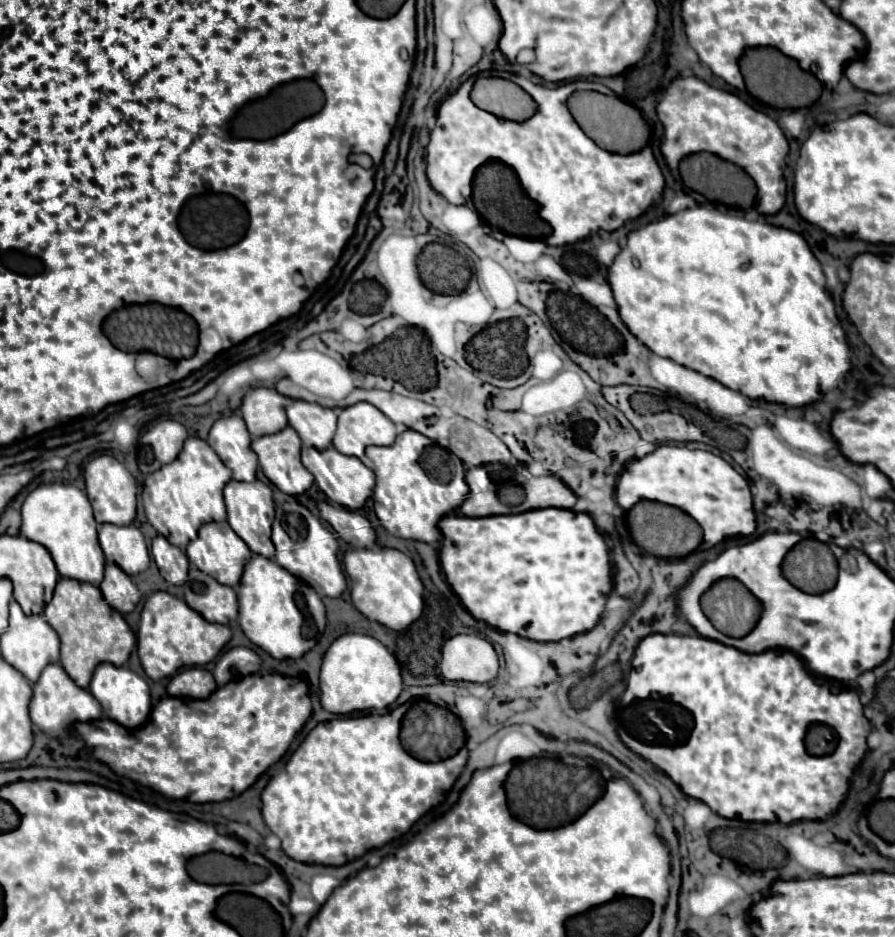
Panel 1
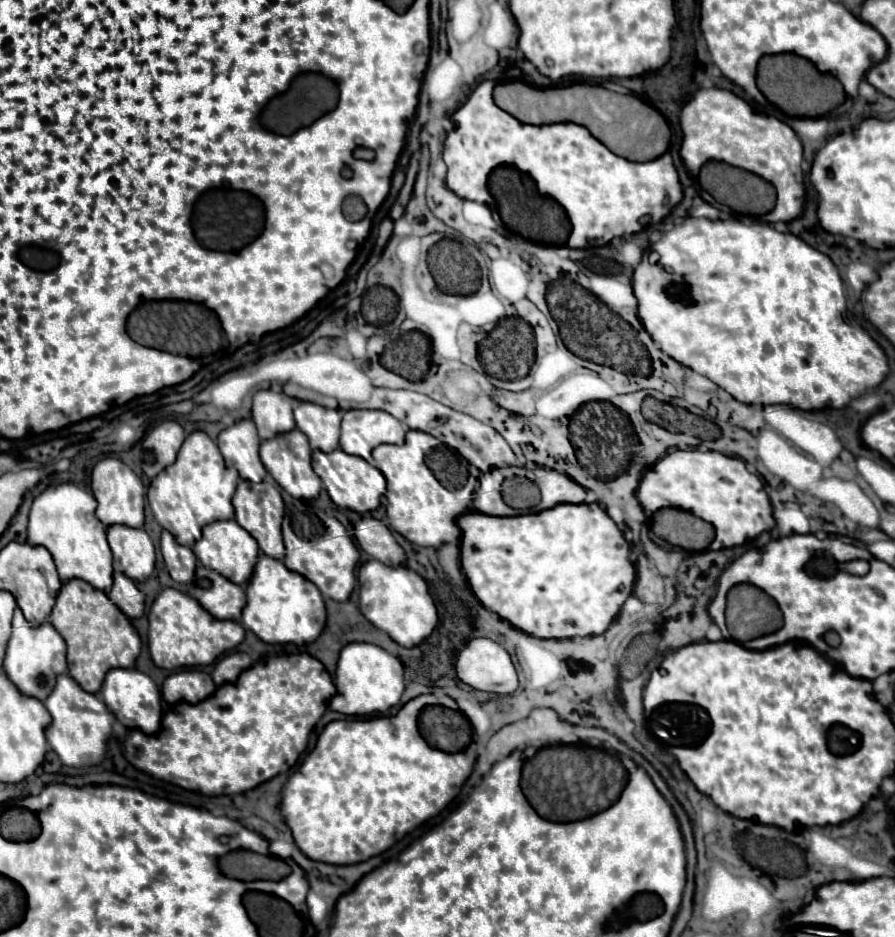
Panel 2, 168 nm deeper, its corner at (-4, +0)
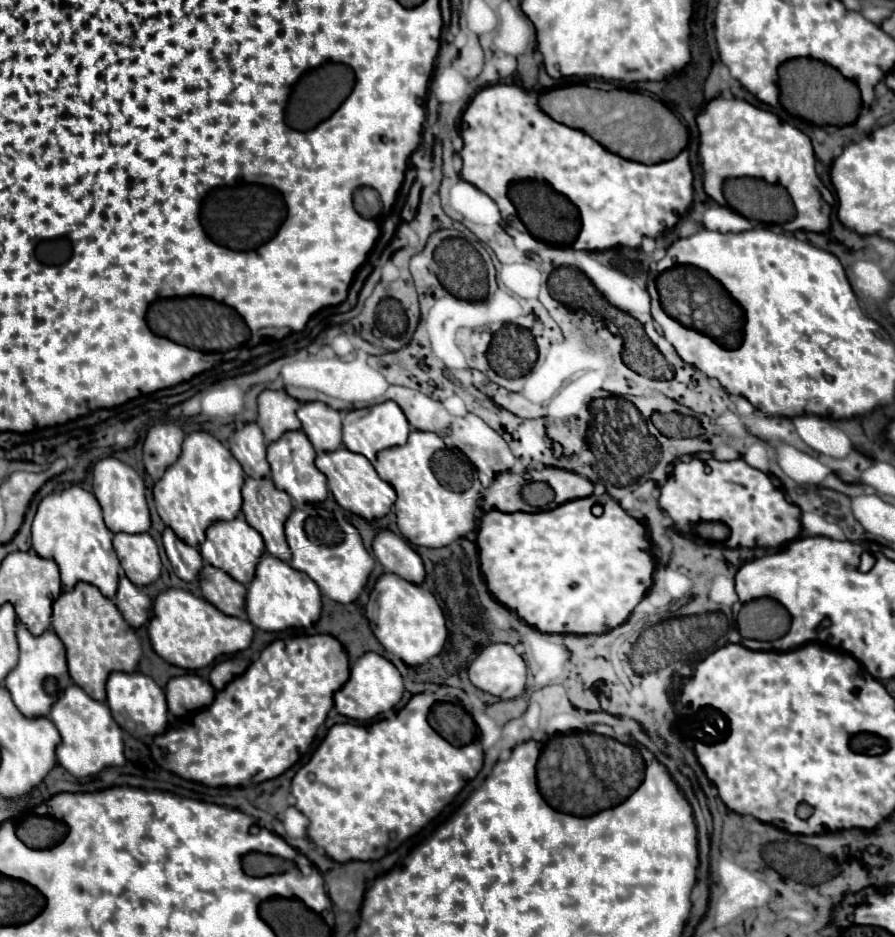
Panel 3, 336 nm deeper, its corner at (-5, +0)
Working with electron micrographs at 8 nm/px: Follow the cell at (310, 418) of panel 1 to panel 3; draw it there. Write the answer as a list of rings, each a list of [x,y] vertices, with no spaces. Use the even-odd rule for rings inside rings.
[[[307,402],[297,410],[297,418],[317,452],[341,448],[341,412],[323,402]]]

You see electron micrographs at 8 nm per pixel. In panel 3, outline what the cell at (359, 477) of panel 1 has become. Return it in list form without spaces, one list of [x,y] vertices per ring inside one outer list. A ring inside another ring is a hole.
[[[339,448],[335,452],[317,454],[315,466],[327,476],[327,486],[329,486],[331,494],[335,496],[337,504],[365,520],[385,516],[395,502],[395,490],[391,488],[391,484],[387,484],[385,480],[379,478],[379,474],[375,472],[375,468],[371,466],[371,462],[365,456],[347,452],[347,448]]]

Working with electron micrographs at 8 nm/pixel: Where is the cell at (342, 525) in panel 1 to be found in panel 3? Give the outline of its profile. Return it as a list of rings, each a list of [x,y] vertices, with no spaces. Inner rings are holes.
[[[379,530],[373,538],[373,554],[387,572],[395,572],[403,580],[421,584],[425,568],[421,556],[407,544],[405,538],[391,530]]]

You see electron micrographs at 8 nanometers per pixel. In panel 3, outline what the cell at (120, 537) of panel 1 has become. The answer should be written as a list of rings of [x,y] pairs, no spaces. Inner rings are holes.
[[[125,534],[113,536],[113,548],[119,556],[125,576],[135,586],[147,586],[161,574],[161,560],[155,540],[149,534]]]

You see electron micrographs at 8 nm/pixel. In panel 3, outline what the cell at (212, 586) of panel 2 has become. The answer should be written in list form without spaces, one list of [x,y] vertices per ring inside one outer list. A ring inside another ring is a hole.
[[[205,564],[199,574],[203,598],[227,616],[245,618],[245,592],[247,588],[227,576],[223,570]]]

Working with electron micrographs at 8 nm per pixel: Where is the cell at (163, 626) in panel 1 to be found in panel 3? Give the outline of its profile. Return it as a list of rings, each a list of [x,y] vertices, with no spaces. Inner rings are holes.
[[[169,588],[155,598],[153,618],[149,624],[149,638],[153,650],[173,666],[187,670],[199,670],[215,662],[225,654],[245,650],[253,638],[253,626],[247,620],[223,616],[213,604],[193,596],[181,588]]]

